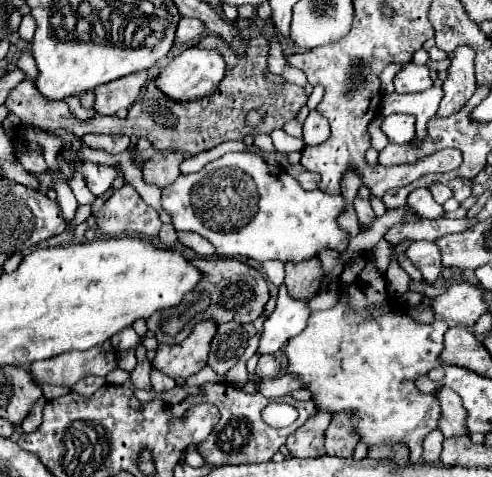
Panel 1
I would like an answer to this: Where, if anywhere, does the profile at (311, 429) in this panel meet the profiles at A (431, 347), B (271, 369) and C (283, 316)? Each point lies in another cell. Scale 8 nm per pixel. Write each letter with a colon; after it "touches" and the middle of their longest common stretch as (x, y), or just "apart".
A: touches (324, 412)
B: apart
C: apart

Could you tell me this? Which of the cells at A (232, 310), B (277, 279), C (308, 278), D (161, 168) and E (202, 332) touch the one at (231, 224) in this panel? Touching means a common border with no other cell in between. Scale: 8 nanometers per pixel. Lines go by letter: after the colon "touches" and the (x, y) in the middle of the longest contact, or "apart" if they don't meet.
A: touches (227, 256)
B: touches (274, 259)
C: touches (302, 262)
D: touches (171, 183)
E: apart

